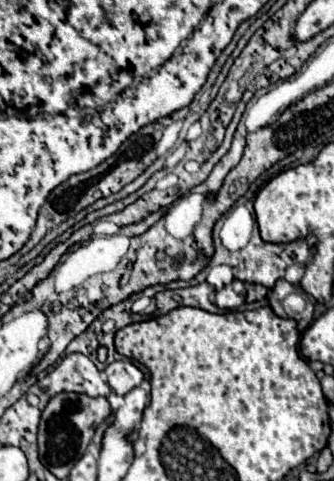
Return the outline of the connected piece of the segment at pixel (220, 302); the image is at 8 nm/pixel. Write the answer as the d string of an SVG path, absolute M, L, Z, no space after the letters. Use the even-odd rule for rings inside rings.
M234 279L230 285L222 287L222 289L216 293L214 303L216 303L220 309L232 311L232 309L238 309L238 307L244 303L244 299L246 299L246 287L244 287L242 281Z

